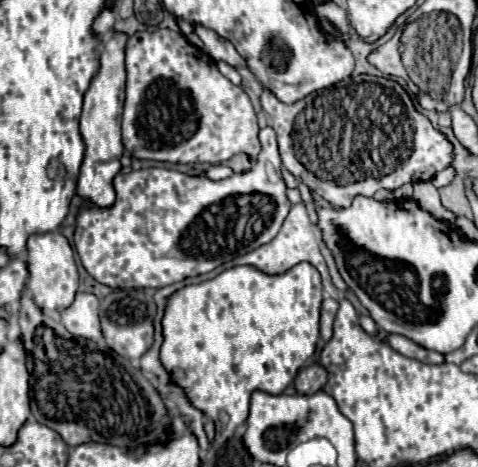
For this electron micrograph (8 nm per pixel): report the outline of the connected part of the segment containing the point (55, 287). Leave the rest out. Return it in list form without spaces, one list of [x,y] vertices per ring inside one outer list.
[[[50,231],[42,235],[34,235],[28,241],[28,289],[34,303],[42,309],[42,313],[60,313],[74,303],[78,293],[78,269],[74,263],[74,253],[68,239],[60,231]]]

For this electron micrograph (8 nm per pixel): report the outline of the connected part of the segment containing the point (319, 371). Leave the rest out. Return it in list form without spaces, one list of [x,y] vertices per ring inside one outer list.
[[[312,363],[296,375],[296,389],[298,389],[298,393],[312,395],[312,393],[320,391],[326,385],[326,381],[328,381],[326,369],[320,363]]]

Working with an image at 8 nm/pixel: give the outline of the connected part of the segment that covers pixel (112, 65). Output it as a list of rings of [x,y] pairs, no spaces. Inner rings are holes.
[[[114,33],[106,43],[104,51],[100,55],[100,73],[92,79],[88,91],[84,93],[84,107],[80,117],[80,133],[86,145],[84,163],[78,177],[78,195],[84,203],[96,205],[100,209],[110,209],[114,205],[116,193],[114,193],[114,177],[120,173],[120,157],[124,151],[122,137],[120,137],[120,117],[122,117],[122,105],[124,105],[124,45],[126,35]]]

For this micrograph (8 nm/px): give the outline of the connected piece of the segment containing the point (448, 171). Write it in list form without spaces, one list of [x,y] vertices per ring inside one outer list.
[[[448,166],[444,170],[438,172],[432,179],[432,184],[437,188],[447,186],[451,183],[455,176],[455,170],[453,167]]]

